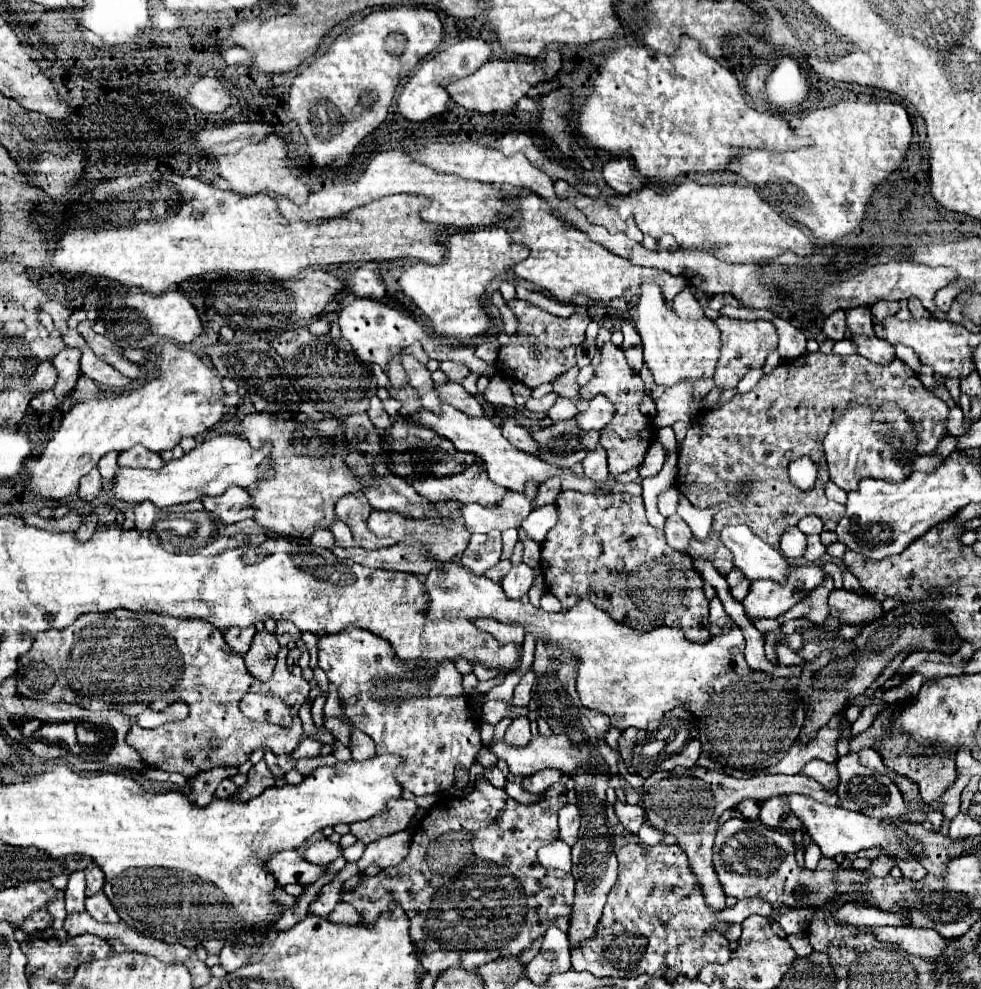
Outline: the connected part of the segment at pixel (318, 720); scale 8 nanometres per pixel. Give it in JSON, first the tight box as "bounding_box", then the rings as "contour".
{"bounding_box":[311,696,325,730],"contour":[[[319,696],[313,706],[311,706],[311,714],[313,714],[313,722],[319,730],[325,730],[323,728],[323,706],[325,706],[325,696]]]}

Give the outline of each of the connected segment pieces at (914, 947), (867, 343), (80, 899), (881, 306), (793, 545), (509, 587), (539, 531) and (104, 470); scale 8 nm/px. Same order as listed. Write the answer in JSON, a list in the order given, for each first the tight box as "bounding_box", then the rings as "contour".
[{"bounding_box":[873,928,949,960],"contour":[[[873,928],[877,940],[883,942],[891,942],[901,946],[905,952],[913,954],[913,956],[923,956],[929,960],[937,960],[941,958],[941,954],[945,952],[945,944],[949,942],[947,938],[943,938],[939,932],[935,930],[927,930],[927,928]]]},{"bounding_box":[851,336,897,364],"contour":[[[851,336],[851,340],[857,344],[857,354],[865,356],[869,362],[873,364],[891,364],[897,356],[895,356],[895,348],[885,342],[885,340],[879,340],[875,336]]]},{"bounding_box":[65,872,85,914],"contour":[[[83,872],[69,874],[69,882],[65,888],[65,906],[69,914],[85,910],[85,874]]]},{"bounding_box":[869,302,899,322],"contour":[[[877,302],[869,308],[871,308],[871,314],[873,314],[873,322],[881,322],[883,318],[899,312],[899,302]]]},{"bounding_box":[781,528,807,560],"contour":[[[789,528],[781,536],[781,552],[789,560],[799,560],[803,558],[807,548],[807,536],[799,528]]]},{"bounding_box":[501,564,535,598],"contour":[[[527,564],[513,566],[511,572],[501,580],[501,586],[509,598],[521,598],[523,594],[529,592],[529,588],[535,584],[535,570],[529,568]]]},{"bounding_box":[523,504,557,544],"contour":[[[553,504],[549,506],[541,506],[535,508],[525,520],[523,520],[523,528],[525,532],[537,542],[541,544],[541,540],[545,540],[545,534],[549,532],[549,528],[553,528],[553,524],[557,522],[557,508]]]},{"bounding_box":[99,454,117,490],"contour":[[[105,454],[99,462],[99,472],[101,472],[101,478],[103,478],[103,488],[107,490],[111,484],[113,484],[113,478],[117,474],[117,454]]]}]

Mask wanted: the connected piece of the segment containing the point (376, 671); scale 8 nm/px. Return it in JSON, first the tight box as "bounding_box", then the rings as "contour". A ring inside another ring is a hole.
{"bounding_box":[317,628,483,796],"contour":[[[363,628],[323,634],[317,638],[317,650],[319,668],[327,674],[329,682],[337,686],[343,716],[353,728],[365,732],[375,742],[377,754],[397,754],[403,758],[401,768],[395,772],[395,780],[405,790],[411,790],[415,796],[445,792],[453,786],[457,764],[469,768],[475,762],[475,754],[483,746],[479,738],[479,724],[473,722],[473,710],[461,686],[463,676],[451,660],[401,660],[387,640]]]}

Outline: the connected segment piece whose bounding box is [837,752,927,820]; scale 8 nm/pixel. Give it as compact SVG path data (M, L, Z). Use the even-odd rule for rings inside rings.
M851 752L847 756L841 756L839 762L837 762L839 764L839 772L841 772L841 784L837 786L837 796L839 796L843 808L861 812L865 816L875 816L875 818L897 818L901 814L907 814L913 820L925 820L927 818L923 812L907 808L899 788L891 782L889 776L879 774L875 770L869 770L863 764L859 764L857 760L859 760L859 754Z

